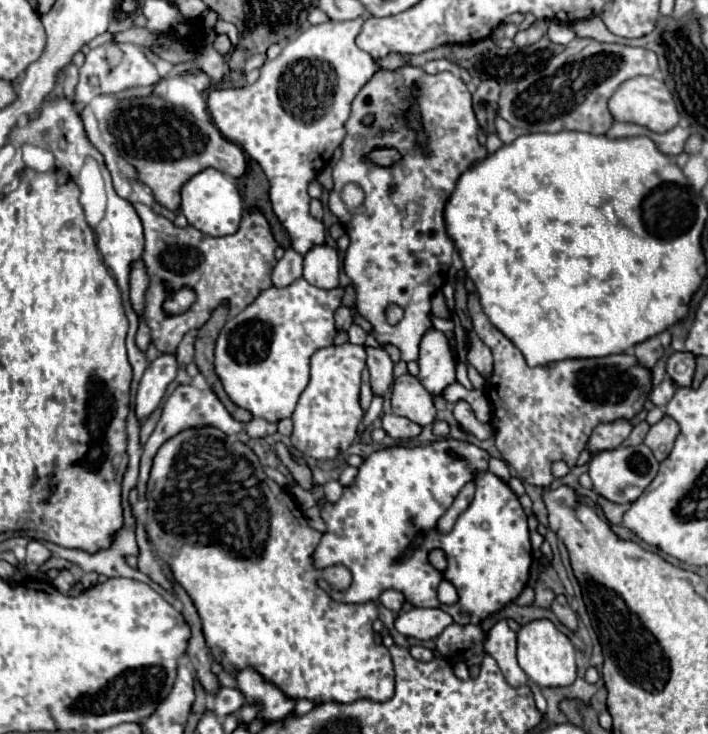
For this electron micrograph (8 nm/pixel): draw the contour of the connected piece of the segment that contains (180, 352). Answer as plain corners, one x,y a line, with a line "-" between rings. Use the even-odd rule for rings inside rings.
195,331
187,333
183,337
183,341
181,341
181,345
177,347
175,355
177,355
177,361
179,361
181,367
185,367
185,365
189,365
193,361
193,341
195,341

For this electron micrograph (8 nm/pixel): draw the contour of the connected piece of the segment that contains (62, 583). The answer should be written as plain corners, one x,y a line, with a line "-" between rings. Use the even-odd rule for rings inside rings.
63,569
59,575
57,575
57,579
53,581
53,585
61,591
61,593
67,593
71,587
73,587
73,575
71,575
71,571
69,569

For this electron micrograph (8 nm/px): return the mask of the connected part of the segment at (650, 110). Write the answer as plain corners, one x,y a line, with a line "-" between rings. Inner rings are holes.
633,77
625,81
609,101
609,111
615,121
637,123
655,133
665,133
679,123
679,113
673,101
673,95
667,91
667,85
655,77

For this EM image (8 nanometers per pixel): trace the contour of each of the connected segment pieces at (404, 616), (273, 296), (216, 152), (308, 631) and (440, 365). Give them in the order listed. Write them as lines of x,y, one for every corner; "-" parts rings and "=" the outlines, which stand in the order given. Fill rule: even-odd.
413,607
411,611
401,613
395,619
395,629
405,637
415,637
421,641
435,639
453,619
441,609
419,609
=
303,277
283,289
267,289
263,291
251,305
247,305
237,317
229,319
217,337
215,349
215,373
219,375
227,395
231,401
247,411
253,417
261,417
269,423
279,423
281,419
291,417
295,403
303,389
309,383
309,359
311,355
333,343
337,335
337,327
333,321
335,309
341,305
343,289
319,289
307,283
=
149,95
147,99
125,99
121,103
121,113
119,113
117,121
113,123
113,135
119,137
117,147
119,147
121,155
131,165
137,167
139,179
153,189
157,203
161,203
163,207
167,207
171,211
177,211
181,207
183,183
187,179
191,179
193,175
197,175
199,171
213,167
233,179
239,179
245,175
245,169
247,169
247,159
245,159
243,149
239,145
227,141
211,121
197,121
189,113
177,113
167,101
163,101
155,95
=
203,427
203,429
187,429
179,435
171,437
155,455
151,479
147,483
147,533
157,545
157,553
161,559
171,567
177,583
189,593
191,601
195,603
201,621
203,621
203,633
207,647
217,659
223,669
231,675
237,675
239,669
253,667
265,681
273,683
283,691
287,699
309,699
315,705
319,703
353,703
357,699
371,699
371,701
387,701
395,693
395,673
391,655
385,645
375,645
373,641
373,621
377,619
377,605
375,603
363,603
363,605
345,605
333,601
323,589
317,587
319,571
313,567
313,551
321,539
321,533
309,527
307,519
303,517
303,511
297,507
289,491
283,493
283,489
263,473
263,467
257,459
257,455
249,447
233,447
227,443
227,435
221,433
215,427
=
429,329
421,339
421,353
419,353
419,381
431,395
441,395
445,387
455,383
455,363
449,351
447,337
437,331

